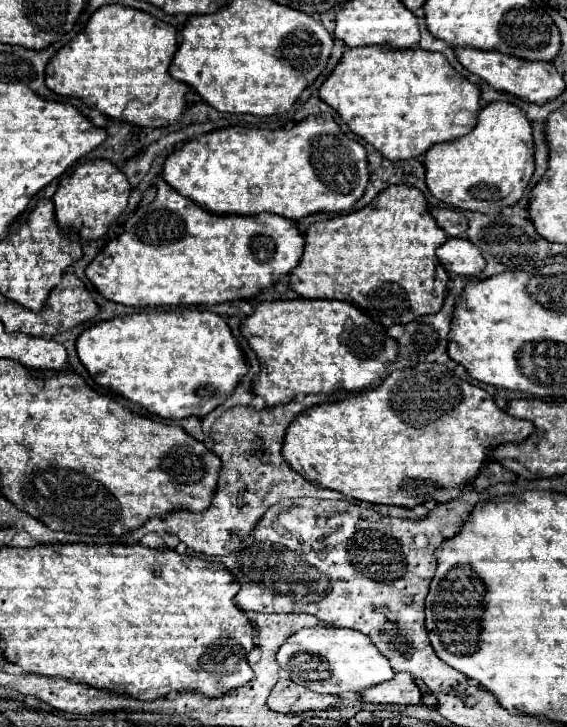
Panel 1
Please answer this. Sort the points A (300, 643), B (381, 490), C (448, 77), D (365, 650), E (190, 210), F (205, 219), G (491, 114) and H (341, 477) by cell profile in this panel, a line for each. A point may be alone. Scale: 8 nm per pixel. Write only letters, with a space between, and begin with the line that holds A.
A D
B H
C
E F
G

